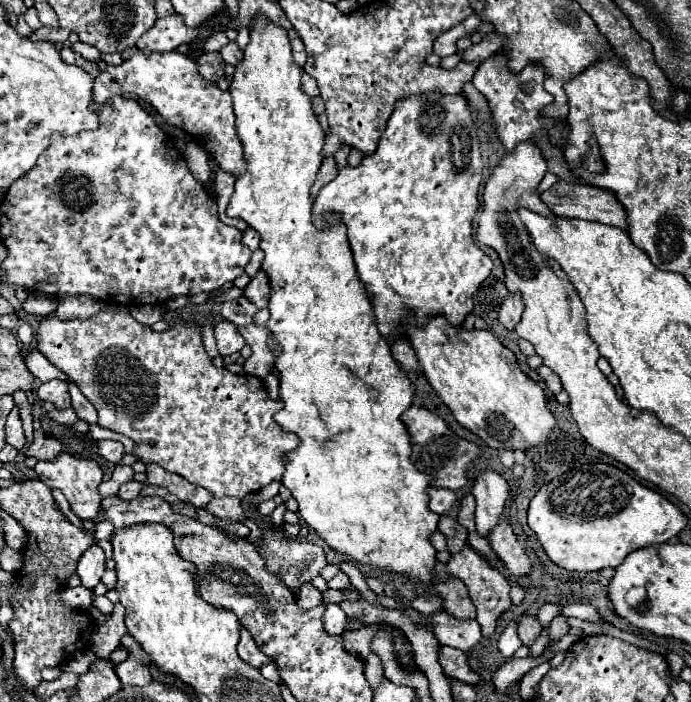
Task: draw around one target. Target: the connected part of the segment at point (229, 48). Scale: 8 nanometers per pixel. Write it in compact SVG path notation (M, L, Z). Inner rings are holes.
M229 42L229 44L221 50L221 56L223 56L223 60L225 60L227 64L237 64L237 62L243 60L243 52L237 48L235 42Z

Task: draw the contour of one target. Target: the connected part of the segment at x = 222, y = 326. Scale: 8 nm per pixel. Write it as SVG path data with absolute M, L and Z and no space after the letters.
M219 322L215 326L215 338L217 338L217 348L221 356L229 356L233 352L239 352L245 346L245 340L241 336L241 332L237 332L239 328L233 322Z

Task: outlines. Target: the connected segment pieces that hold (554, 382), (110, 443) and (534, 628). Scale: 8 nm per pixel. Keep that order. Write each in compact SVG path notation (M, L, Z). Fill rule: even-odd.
M539 366L539 368L537 368L537 372L539 372L539 376L545 380L547 388L549 388L553 394L559 394L559 392L563 390L561 380L559 380L559 376L557 376L553 370L549 372L549 368L547 368L547 366Z
M99 440L99 454L109 460L109 462L121 462L125 450L123 450L123 444L121 442L115 442L115 440Z
M519 614L519 616L515 616L515 624L517 624L517 632L519 632L521 642L525 646L531 646L533 640L537 638L537 634L541 632L539 620L531 614Z

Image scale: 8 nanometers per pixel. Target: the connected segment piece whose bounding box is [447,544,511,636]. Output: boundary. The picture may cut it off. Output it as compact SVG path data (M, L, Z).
M465 544L465 548L461 552L457 552L451 560L449 560L449 572L455 574L459 580L465 582L465 586L469 588L471 600L477 606L477 622L481 624L483 636L491 636L495 632L495 624L497 618L511 606L511 598L509 598L509 582L503 574L499 574L499 570L491 568L487 564L487 560L483 560L469 544Z

